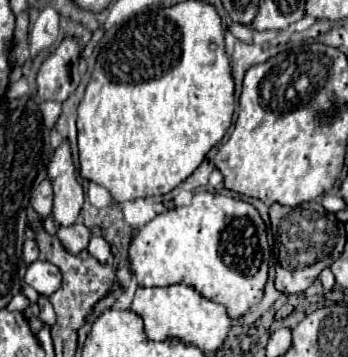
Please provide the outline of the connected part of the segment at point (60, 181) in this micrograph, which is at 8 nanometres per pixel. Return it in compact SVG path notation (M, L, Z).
M64 141L56 149L56 153L48 165L48 179L54 187L54 207L52 207L50 217L54 219L54 223L58 227L60 227L60 223L72 225L76 221L76 217L80 215L80 209L84 203L84 191L74 175L68 141Z

